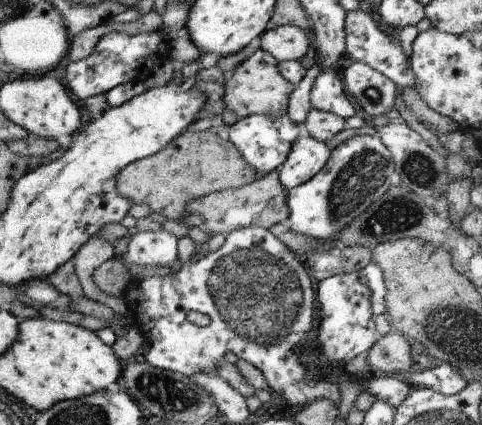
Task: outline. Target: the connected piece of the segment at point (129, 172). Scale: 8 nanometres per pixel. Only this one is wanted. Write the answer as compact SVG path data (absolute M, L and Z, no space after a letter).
M186 131L154 155L127 165L119 175L119 192L135 204L145 204L169 220L180 221L179 212L185 212L185 198L205 198L214 192L243 188L257 178L255 168L247 164L237 146L229 138L223 138L223 134Z

